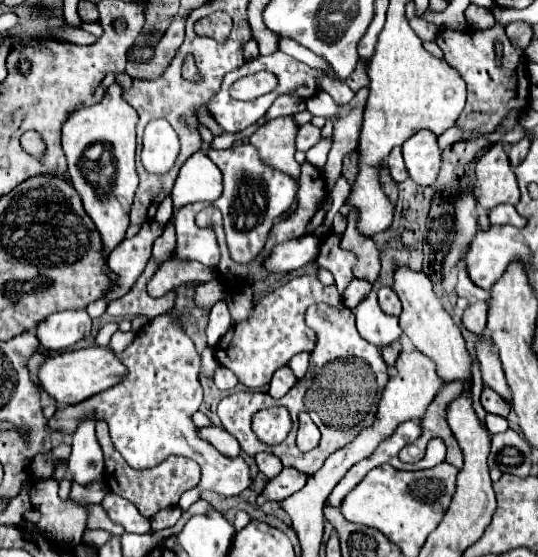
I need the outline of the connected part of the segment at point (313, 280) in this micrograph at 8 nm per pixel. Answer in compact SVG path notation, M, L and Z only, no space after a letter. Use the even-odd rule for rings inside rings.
M311 275L295 277L283 287L265 295L255 303L249 319L231 325L229 331L217 343L215 357L219 365L231 369L239 377L239 381L249 389L259 389L267 385L273 373L285 367L293 355L301 351L311 353L315 349L317 335L305 323L305 311L313 303L327 303L337 309L343 307L337 287L325 287L317 277Z

